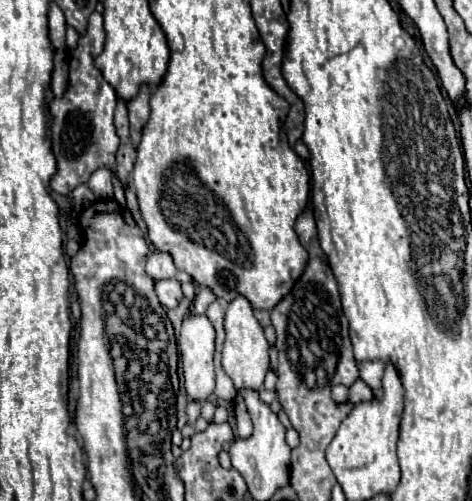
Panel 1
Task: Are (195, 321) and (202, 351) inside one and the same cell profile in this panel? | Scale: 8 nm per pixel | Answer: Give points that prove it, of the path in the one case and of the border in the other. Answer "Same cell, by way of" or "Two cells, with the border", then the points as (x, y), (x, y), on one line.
Same cell, by way of (195, 336)

